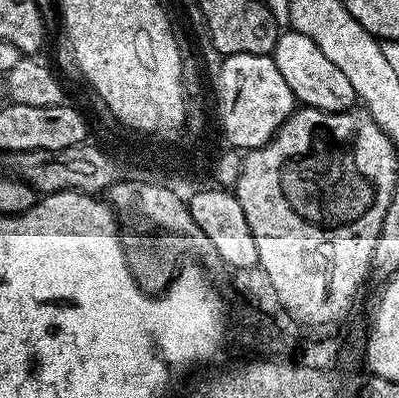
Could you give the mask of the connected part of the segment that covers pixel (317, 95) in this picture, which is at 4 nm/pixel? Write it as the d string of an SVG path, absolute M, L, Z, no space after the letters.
M293 31L279 32L272 56L276 67L280 67L280 75L284 75L288 87L292 87L295 102L329 113L346 113L355 108L358 96L356 91L352 91L352 83L348 83L344 71L340 71L336 63L329 61L328 55L324 55L324 51L320 51L320 47L316 47L316 43L308 39L308 35Z

